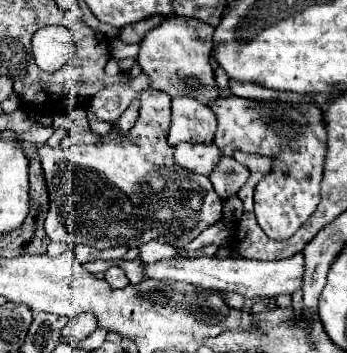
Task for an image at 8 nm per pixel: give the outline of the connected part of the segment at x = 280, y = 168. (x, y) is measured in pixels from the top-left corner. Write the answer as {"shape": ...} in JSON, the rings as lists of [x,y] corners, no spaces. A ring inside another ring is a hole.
{"shape":[[[219,98],[211,104],[219,128],[215,144],[225,156],[235,150],[273,158],[271,173],[254,191],[254,213],[259,226],[271,240],[287,240],[315,212],[321,198],[321,174],[325,162],[325,124],[323,106],[317,102],[263,102],[249,98]]]}

